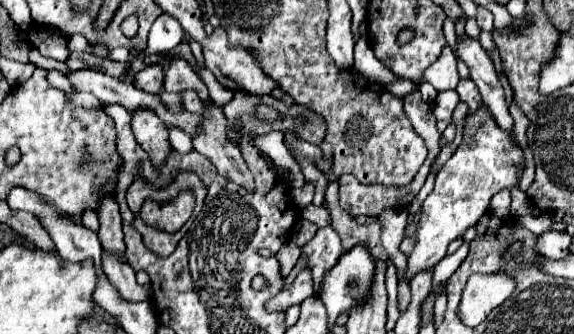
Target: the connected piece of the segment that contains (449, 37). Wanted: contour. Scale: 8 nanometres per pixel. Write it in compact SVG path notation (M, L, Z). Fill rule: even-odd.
M448 17L444 21L443 31L445 32L444 35L445 35L447 44L452 49L453 53L456 56L456 59L459 60L460 58L457 54L457 43L456 43L457 35L456 35L456 30L455 30L455 24Z

